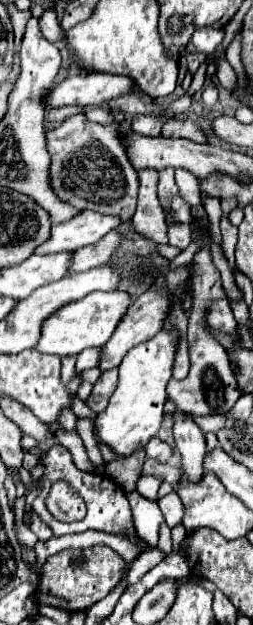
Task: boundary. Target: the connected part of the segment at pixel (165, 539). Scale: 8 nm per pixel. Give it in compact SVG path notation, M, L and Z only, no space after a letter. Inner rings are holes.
M163 523L163 527L159 527L159 540L158 545L159 549L161 551L165 551L166 556L169 555L169 553L173 553L173 549L171 549L171 529Z

